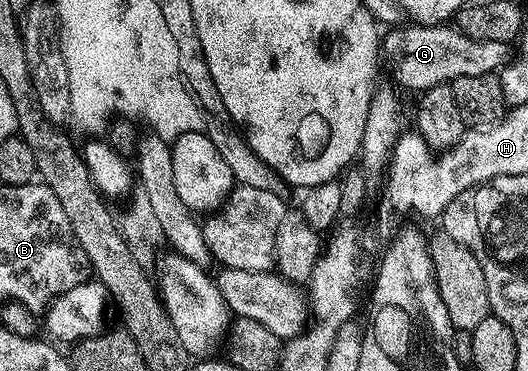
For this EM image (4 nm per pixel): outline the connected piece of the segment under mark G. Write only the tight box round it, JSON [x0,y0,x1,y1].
[383,25,510,93]

